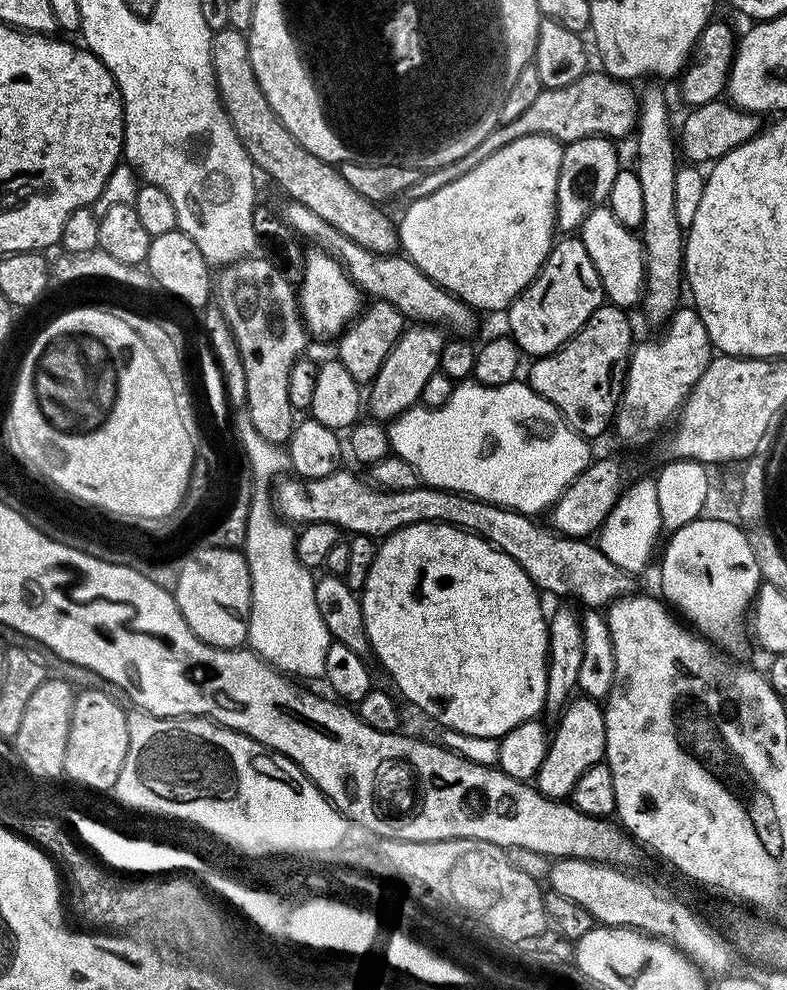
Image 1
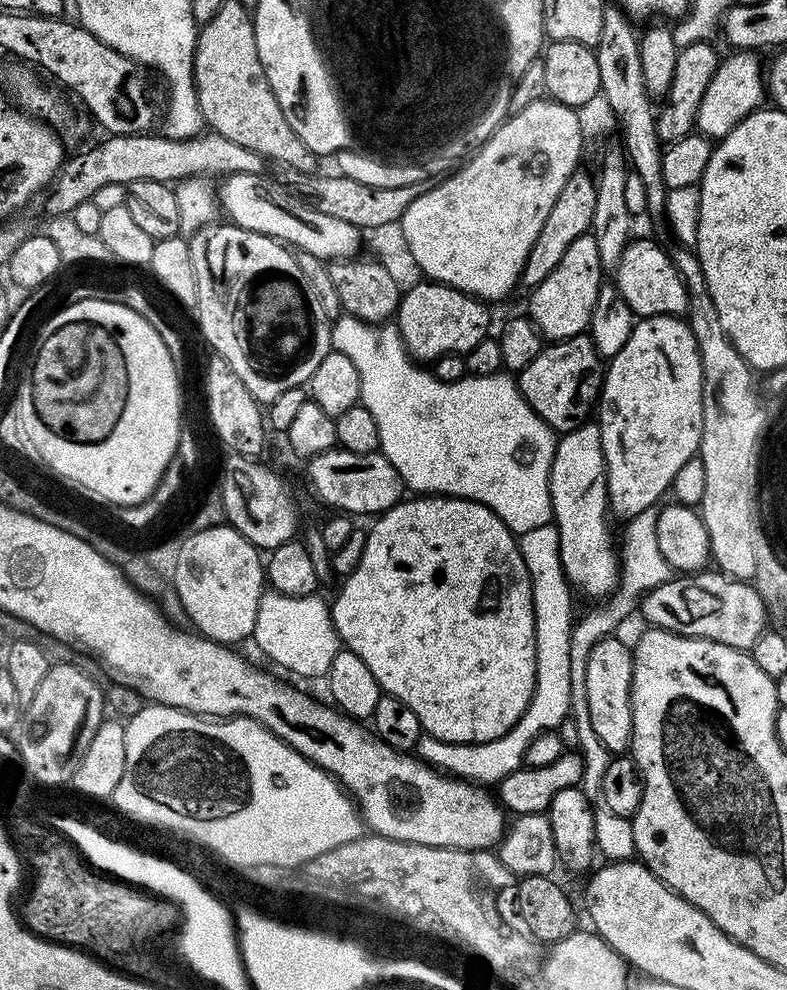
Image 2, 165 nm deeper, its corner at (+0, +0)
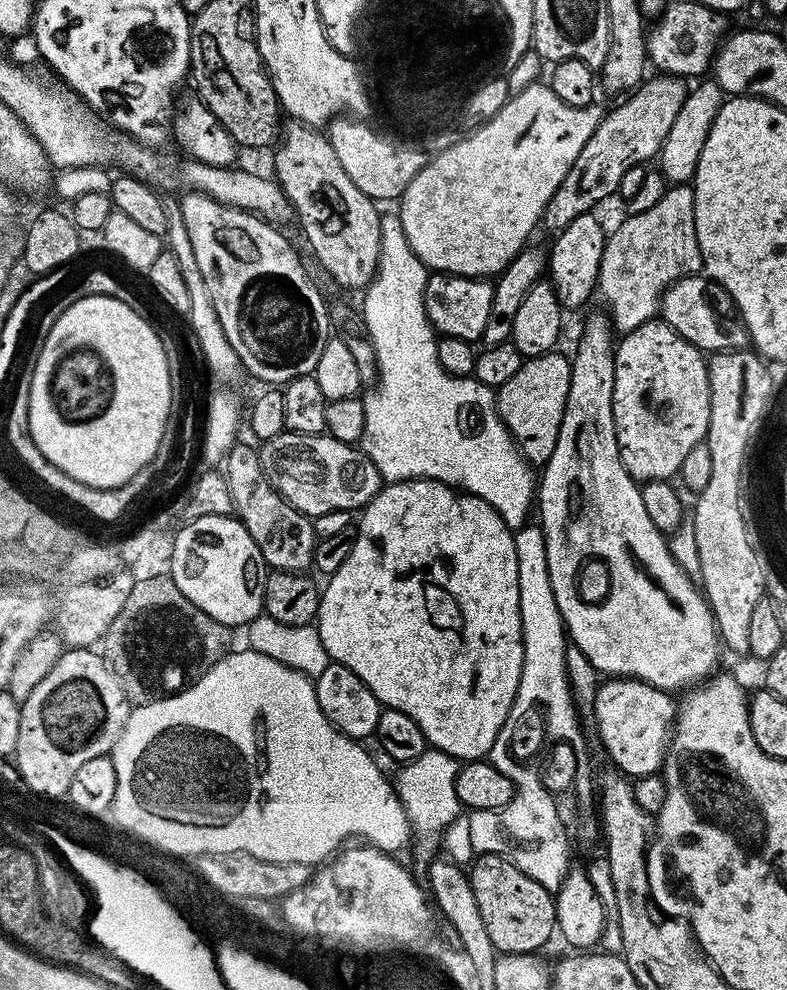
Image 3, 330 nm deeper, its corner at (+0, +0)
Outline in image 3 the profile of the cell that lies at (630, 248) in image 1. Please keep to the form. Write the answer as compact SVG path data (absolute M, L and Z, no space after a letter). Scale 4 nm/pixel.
M704 274L684 276L672 283L660 298L659 315L664 323L705 354L727 352L730 348L748 348L748 331L744 329L739 315L727 303L715 304L708 288L710 281Z

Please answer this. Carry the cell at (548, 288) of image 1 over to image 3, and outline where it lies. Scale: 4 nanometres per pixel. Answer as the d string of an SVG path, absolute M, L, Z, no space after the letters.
M587 212L570 222L562 231L555 233L556 240L548 252L547 271L552 272L550 283L556 291L561 309L580 308L597 291L596 279L600 273L600 263L604 253L606 228L600 225L596 214Z

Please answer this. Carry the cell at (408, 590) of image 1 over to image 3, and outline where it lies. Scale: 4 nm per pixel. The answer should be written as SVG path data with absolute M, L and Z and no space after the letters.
M397 480L385 483L379 494L364 505L355 529L354 550L350 550L350 558L342 562L342 567L327 577L325 584L328 585L323 585L320 609L314 621L322 638L322 646L326 646L328 651L329 661L354 670L354 674L358 674L358 678L370 686L374 698L378 698L384 708L410 714L410 718L422 726L422 734L433 749L444 751L460 762L487 757L514 706L519 679L522 678L523 628L522 612L519 610L518 555L513 529L508 528L506 522L502 522L498 510L494 510L494 506L482 498L449 488L437 480Z

